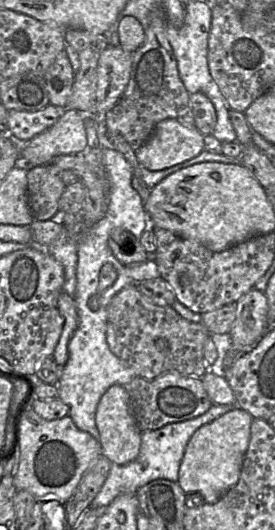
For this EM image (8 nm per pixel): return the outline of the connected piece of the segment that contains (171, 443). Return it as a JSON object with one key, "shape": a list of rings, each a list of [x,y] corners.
{"shape":[[[237,403],[233,405],[213,404],[207,412],[194,419],[170,423],[156,430],[141,432],[141,444],[137,458],[125,465],[111,463],[109,474],[89,508],[105,509],[117,496],[136,493],[140,487],[154,480],[165,479],[177,482],[186,445],[195,431],[234,408],[239,408]]]}

